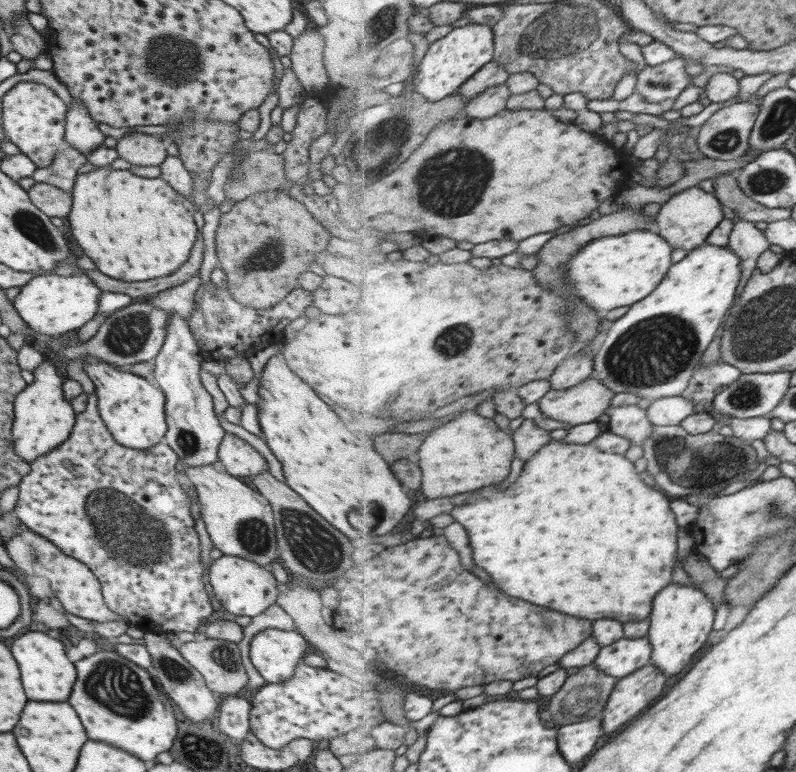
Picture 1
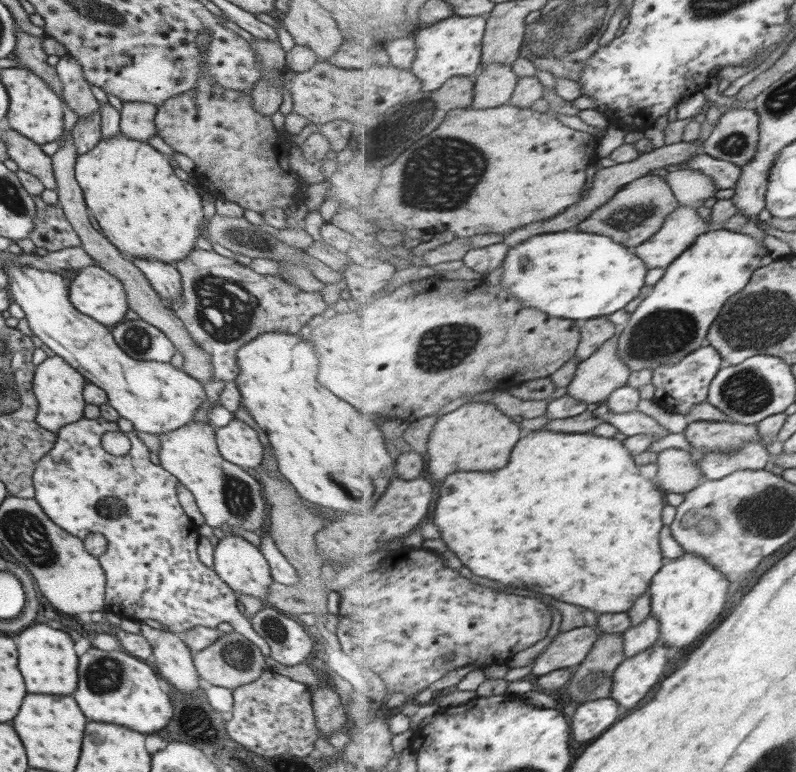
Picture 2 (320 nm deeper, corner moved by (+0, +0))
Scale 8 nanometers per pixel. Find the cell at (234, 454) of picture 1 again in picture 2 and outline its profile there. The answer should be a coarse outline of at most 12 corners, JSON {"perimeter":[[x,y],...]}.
{"perimeter":[[232,419],[216,427],[219,454],[241,469],[255,469],[264,448],[257,432]]}

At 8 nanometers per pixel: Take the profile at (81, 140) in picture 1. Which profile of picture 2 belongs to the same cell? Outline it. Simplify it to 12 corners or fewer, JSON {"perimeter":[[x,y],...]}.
{"perimeter":[[64,54],[54,69],[63,108],[77,119],[98,112],[79,64]]}

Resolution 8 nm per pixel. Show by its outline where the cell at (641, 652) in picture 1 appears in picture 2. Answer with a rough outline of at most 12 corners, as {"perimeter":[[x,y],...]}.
{"perimeter":[[653,614],[624,632],[626,656],[651,648],[662,636]]}

